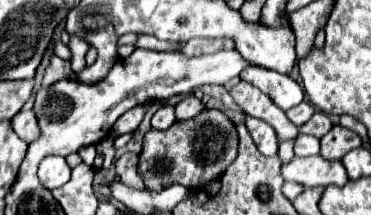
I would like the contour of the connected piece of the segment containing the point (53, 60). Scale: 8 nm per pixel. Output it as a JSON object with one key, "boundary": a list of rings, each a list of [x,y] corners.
{"boundary":[[[52,54],[52,56],[50,56],[50,64],[48,64],[46,72],[44,72],[42,86],[50,86],[50,84],[54,84],[54,82],[58,82],[58,80],[72,78],[72,76],[74,76],[74,72],[72,72],[72,68],[70,68],[70,62],[58,58],[56,54]]]}

